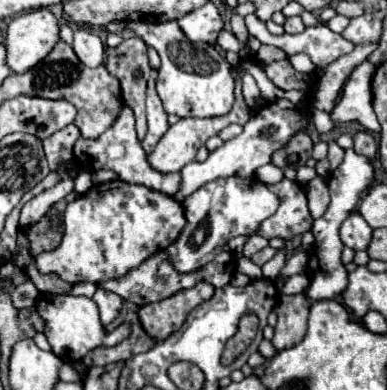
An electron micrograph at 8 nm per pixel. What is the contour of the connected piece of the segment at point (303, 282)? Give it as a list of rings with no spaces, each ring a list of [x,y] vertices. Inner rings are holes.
[[[292,275],[292,277],[288,277],[286,279],[286,283],[284,283],[284,295],[294,295],[294,293],[302,293],[302,291],[306,291],[306,287],[308,287],[308,279],[306,279],[306,275]]]

